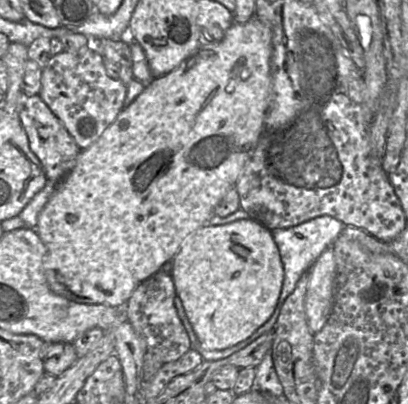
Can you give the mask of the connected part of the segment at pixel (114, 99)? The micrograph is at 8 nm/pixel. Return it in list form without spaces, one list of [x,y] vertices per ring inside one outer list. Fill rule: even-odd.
[[[94,49],[70,54],[62,51],[54,55],[42,71],[40,97],[62,122],[80,150],[93,145],[116,120],[124,108],[127,86],[121,80],[111,79],[106,72],[103,57]]]

